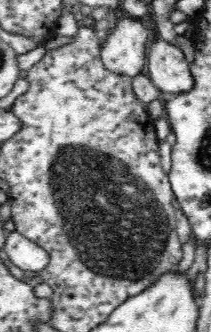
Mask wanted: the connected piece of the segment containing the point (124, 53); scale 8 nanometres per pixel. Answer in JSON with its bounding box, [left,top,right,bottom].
[101,16,149,78]

